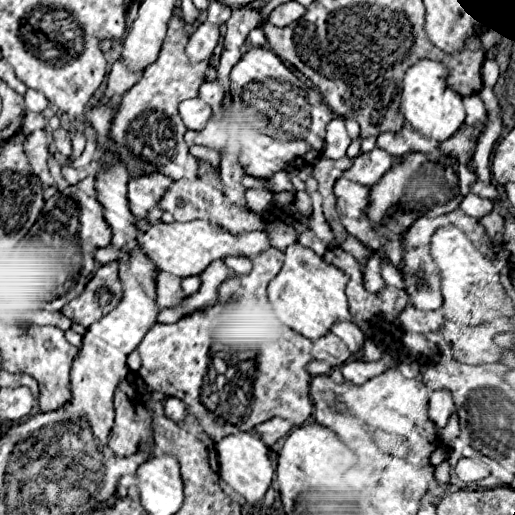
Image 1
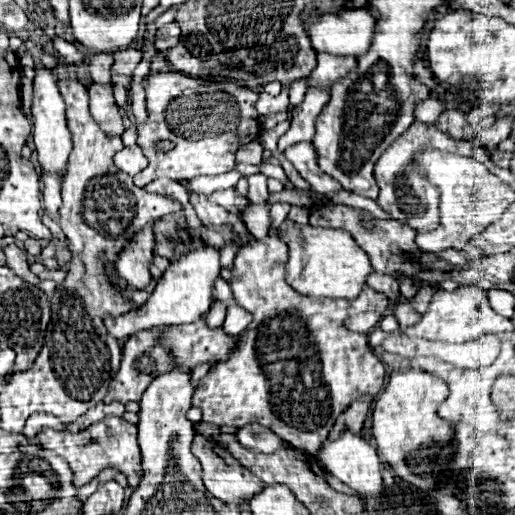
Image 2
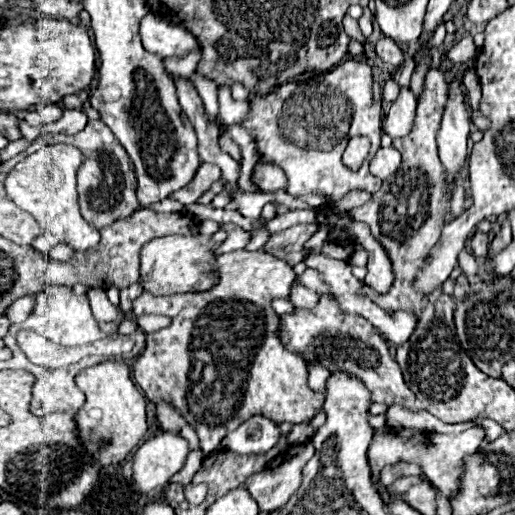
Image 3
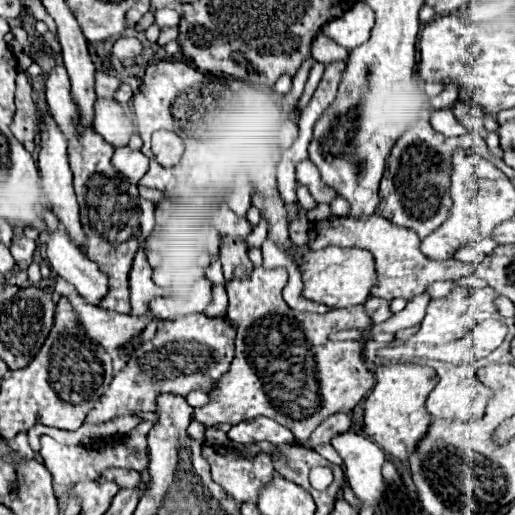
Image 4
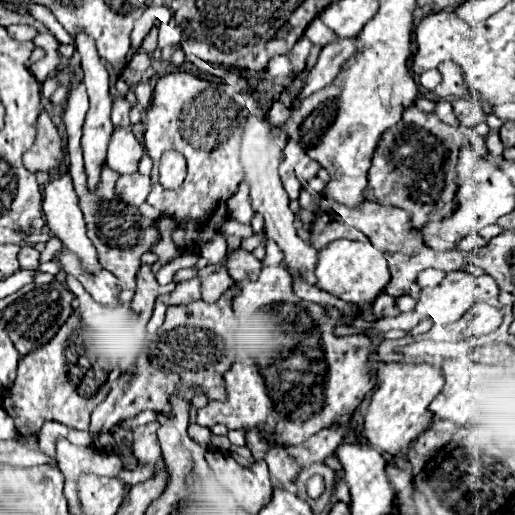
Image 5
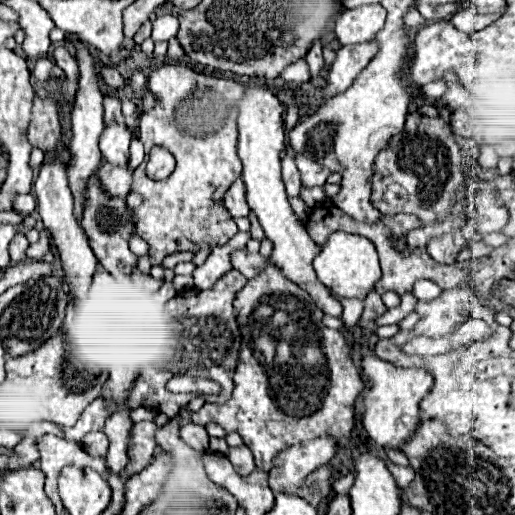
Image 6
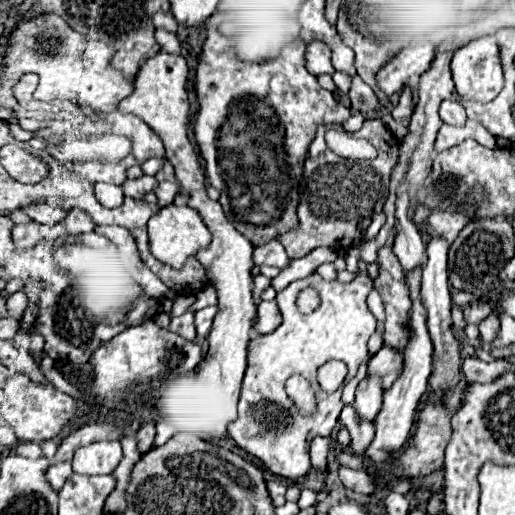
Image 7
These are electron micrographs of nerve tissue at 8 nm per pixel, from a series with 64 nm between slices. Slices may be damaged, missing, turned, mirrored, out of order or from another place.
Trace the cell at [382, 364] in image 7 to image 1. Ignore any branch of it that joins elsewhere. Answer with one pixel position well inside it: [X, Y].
[195, 113]

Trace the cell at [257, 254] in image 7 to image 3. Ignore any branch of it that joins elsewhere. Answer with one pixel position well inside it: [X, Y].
[284, 245]

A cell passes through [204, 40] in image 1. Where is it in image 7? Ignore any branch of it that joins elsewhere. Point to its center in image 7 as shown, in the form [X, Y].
[368, 398]

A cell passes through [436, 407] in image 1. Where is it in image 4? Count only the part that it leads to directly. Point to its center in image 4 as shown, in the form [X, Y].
[506, 307]

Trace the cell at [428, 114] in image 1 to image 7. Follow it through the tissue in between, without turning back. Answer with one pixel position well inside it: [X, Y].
[98, 457]

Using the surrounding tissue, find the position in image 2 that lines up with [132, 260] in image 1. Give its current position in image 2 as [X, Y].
[151, 326]

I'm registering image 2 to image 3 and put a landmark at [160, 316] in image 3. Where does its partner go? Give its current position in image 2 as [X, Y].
[353, 317]

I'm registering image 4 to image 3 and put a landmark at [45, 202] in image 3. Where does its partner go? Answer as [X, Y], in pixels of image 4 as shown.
[478, 210]

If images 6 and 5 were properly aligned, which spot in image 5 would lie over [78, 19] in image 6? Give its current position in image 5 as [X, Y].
[88, 35]

